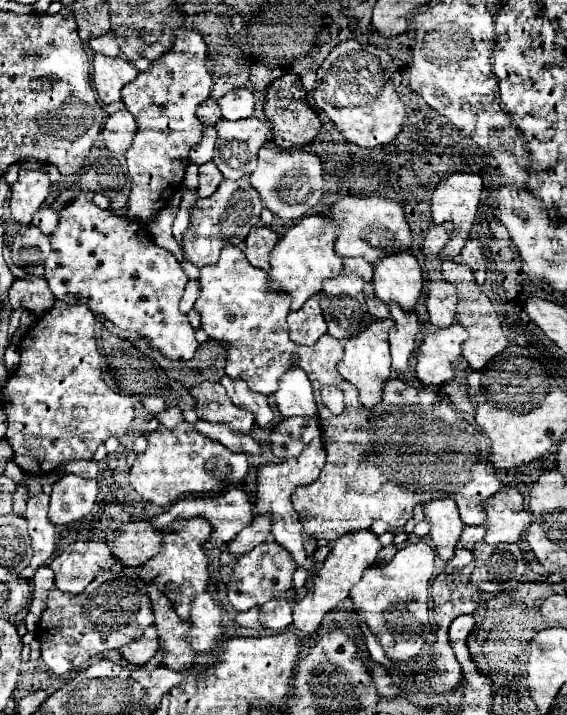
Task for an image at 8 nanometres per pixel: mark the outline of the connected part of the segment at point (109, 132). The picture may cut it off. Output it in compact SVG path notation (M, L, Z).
M119 110L107 118L107 122L103 126L103 142L105 142L107 150L125 154L135 138L135 132L137 132L137 122L131 116L131 112Z

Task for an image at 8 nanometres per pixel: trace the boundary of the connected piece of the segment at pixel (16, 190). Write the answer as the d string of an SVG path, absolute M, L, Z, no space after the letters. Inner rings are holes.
M19 170L17 182L11 186L9 208L13 218L27 226L31 224L31 216L39 210L39 206L49 196L49 174L43 170Z

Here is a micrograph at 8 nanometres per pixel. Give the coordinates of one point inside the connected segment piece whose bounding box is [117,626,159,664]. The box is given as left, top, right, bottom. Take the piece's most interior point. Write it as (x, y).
(143, 649)

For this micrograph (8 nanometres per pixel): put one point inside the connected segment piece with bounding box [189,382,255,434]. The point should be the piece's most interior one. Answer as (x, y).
(213, 404)

